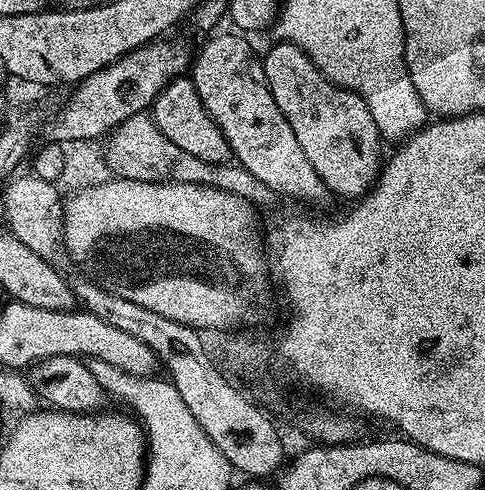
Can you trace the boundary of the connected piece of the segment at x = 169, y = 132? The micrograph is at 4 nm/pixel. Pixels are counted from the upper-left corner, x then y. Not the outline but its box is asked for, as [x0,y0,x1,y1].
[151,77,230,165]

